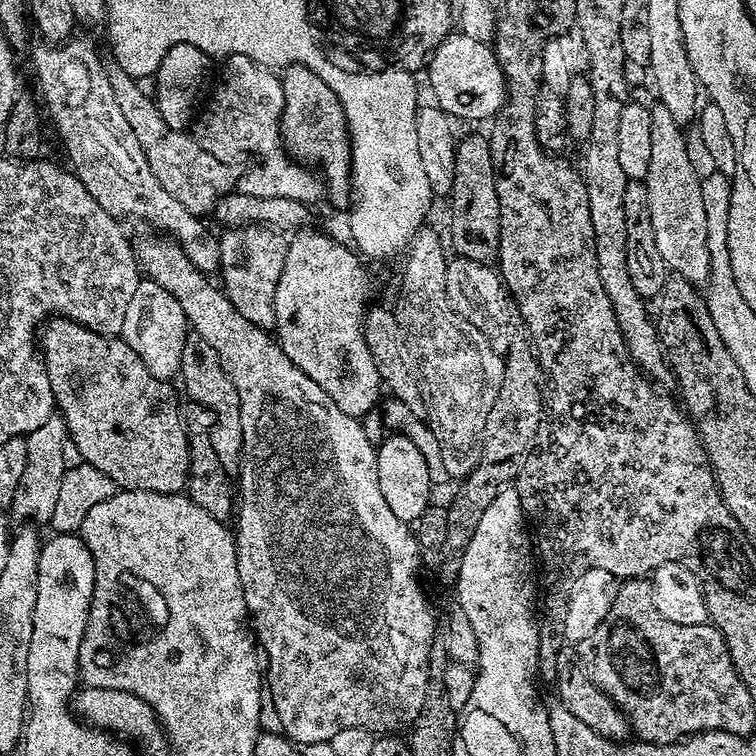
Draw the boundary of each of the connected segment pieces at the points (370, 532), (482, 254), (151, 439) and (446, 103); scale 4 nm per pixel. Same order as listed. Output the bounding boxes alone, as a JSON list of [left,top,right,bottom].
[[134,236,437,746],[451,135,500,262],[38,318,190,494],[427,32,504,121]]

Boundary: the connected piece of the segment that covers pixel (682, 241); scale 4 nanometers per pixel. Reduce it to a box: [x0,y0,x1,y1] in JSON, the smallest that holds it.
[646,102,710,286]

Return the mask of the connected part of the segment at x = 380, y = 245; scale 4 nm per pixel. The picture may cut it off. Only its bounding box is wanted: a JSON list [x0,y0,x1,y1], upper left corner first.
[326,68,434,260]

